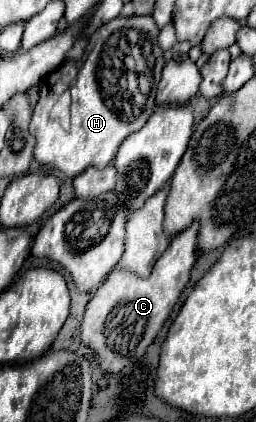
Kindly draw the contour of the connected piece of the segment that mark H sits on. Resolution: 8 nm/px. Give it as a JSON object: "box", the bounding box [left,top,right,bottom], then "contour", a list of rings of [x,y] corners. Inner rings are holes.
{"box":[30,16,163,178],"contour":[[[131,16],[131,18],[115,18],[101,28],[95,30],[91,36],[91,50],[87,54],[87,60],[83,68],[79,70],[77,80],[69,88],[71,92],[71,124],[65,130],[57,118],[51,118],[49,122],[41,123],[39,120],[31,120],[30,132],[37,138],[35,144],[35,160],[41,166],[55,168],[63,172],[69,178],[75,178],[81,174],[85,168],[105,168],[113,158],[119,148],[119,144],[149,120],[149,116],[155,110],[155,90],[161,78],[163,70],[163,50],[157,44],[159,28],[155,26],[155,20],[151,16]],[[127,58],[133,58],[137,64],[137,72],[131,72],[129,66],[125,64]]]}

